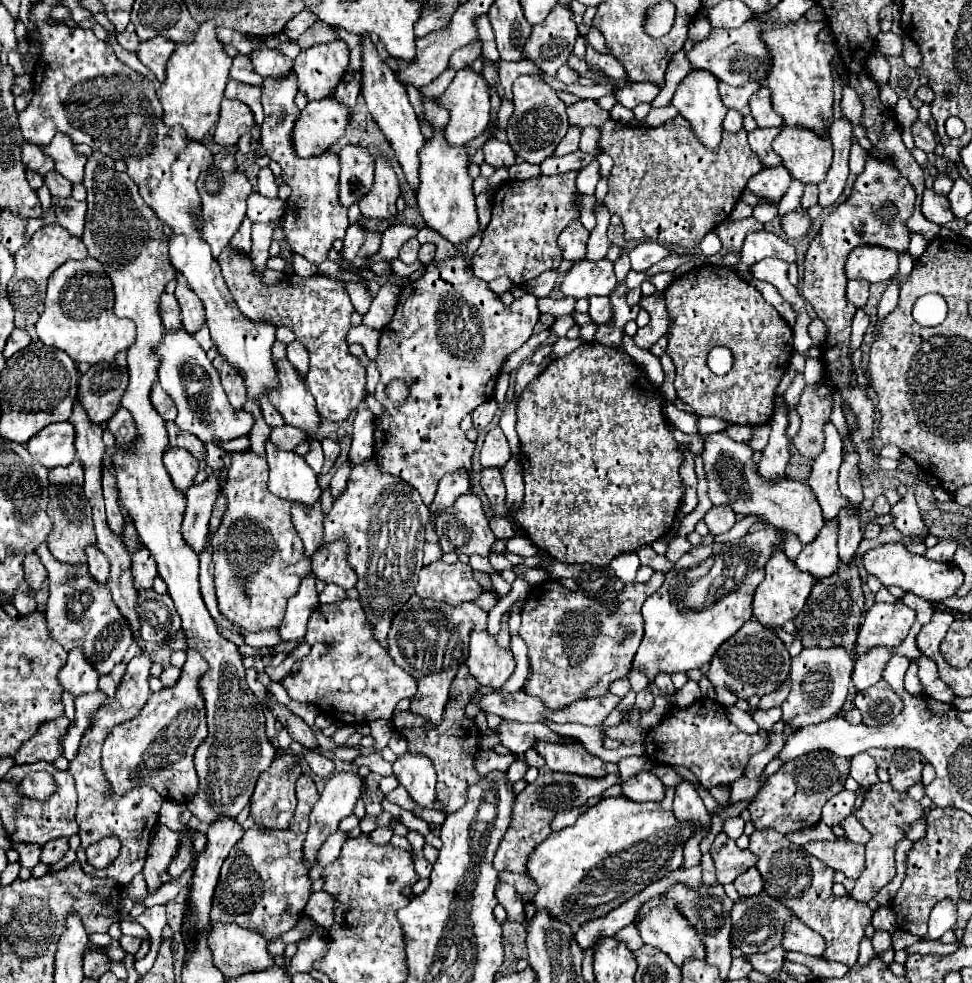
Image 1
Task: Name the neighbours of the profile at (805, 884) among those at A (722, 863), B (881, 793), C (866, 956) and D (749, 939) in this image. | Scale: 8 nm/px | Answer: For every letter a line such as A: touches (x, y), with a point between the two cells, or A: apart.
A: touches (754, 855)
B: touches (857, 901)
C: touches (859, 949)
D: touches (781, 902)

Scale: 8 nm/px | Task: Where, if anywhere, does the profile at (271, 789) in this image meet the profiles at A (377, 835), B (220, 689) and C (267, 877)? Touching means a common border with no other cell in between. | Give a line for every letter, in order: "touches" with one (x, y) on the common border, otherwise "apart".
A: apart
B: touches (258, 778)
C: touches (270, 829)

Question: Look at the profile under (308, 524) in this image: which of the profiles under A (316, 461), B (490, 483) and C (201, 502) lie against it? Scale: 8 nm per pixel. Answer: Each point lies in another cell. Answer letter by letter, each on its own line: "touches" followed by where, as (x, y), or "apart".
A: apart
B: apart
C: apart

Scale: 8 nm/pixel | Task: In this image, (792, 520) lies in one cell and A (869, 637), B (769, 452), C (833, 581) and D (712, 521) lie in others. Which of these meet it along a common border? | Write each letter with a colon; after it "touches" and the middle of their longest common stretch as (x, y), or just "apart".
A: apart
B: touches (766, 478)
C: apart
D: touches (727, 505)

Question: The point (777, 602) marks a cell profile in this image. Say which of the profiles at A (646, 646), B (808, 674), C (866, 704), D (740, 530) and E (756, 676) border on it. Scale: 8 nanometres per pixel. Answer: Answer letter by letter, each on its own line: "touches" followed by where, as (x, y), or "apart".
A: touches (760, 582)
B: apart
C: apart
D: apart
E: touches (762, 624)

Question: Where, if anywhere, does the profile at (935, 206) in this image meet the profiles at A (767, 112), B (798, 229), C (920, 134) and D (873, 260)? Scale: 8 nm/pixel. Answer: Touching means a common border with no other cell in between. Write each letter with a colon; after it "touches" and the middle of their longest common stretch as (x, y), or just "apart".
A: apart
B: apart
C: apart
D: apart

